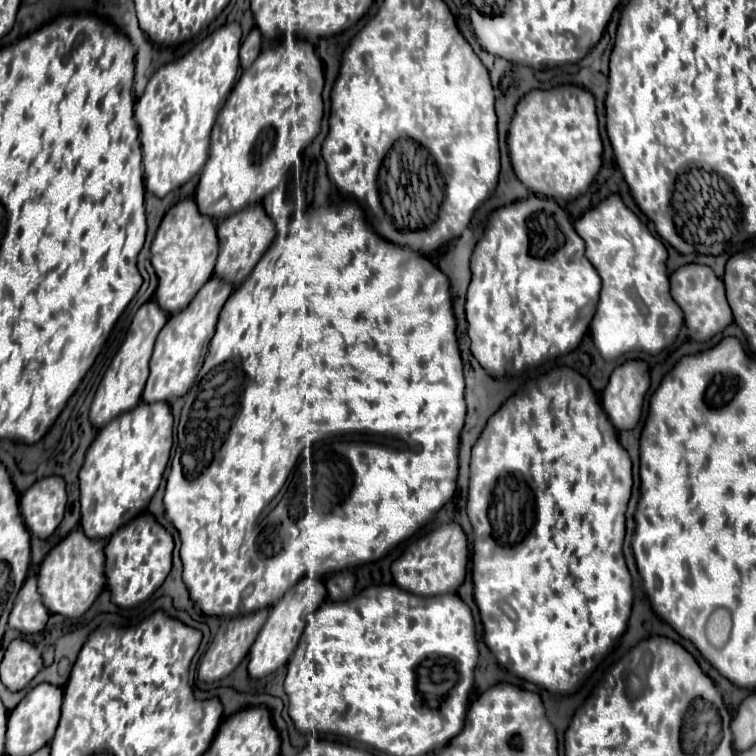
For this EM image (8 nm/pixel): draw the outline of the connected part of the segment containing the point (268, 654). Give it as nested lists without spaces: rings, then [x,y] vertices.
[[[307,575],[307,577],[303,577],[301,581],[297,581],[297,583],[269,609],[269,617],[267,617],[265,625],[261,627],[261,631],[259,631],[259,635],[257,635],[257,639],[255,639],[255,643],[253,643],[251,649],[249,649],[249,665],[247,665],[247,669],[249,669],[249,675],[251,675],[251,677],[255,677],[255,679],[265,677],[265,675],[273,673],[275,669],[283,667],[283,665],[289,661],[289,657],[291,657],[291,653],[293,653],[293,649],[295,649],[295,645],[297,645],[297,641],[299,641],[299,637],[301,637],[301,631],[303,631],[307,613],[309,613],[309,611],[315,611],[315,609],[323,603],[323,599],[327,599],[327,589],[325,589],[323,579],[319,579],[319,577],[309,577],[309,575]]]

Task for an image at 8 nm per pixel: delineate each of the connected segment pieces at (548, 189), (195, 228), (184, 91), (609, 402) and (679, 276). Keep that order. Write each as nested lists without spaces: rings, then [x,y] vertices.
[[[579,85],[529,91],[515,107],[507,147],[515,175],[531,193],[555,199],[583,195],[599,173],[603,155],[593,93]]]
[[[193,199],[175,203],[163,217],[157,235],[151,243],[151,265],[159,279],[155,299],[165,313],[177,313],[187,307],[187,301],[199,291],[199,287],[213,275],[217,261],[217,233],[215,221],[199,211]]]
[[[227,23],[199,41],[189,53],[159,67],[151,75],[145,93],[135,103],[135,119],[139,123],[143,151],[145,187],[149,193],[165,197],[169,191],[187,183],[203,169],[217,111],[235,85],[239,45],[239,23]]]
[[[627,359],[613,369],[607,387],[601,393],[601,401],[605,413],[619,431],[631,429],[639,421],[649,385],[649,365],[641,359]]]
[[[687,263],[687,265],[681,265],[675,273],[671,273],[669,281],[671,281],[671,295],[675,297],[677,305],[683,309],[687,335],[693,341],[707,341],[733,321],[731,309],[725,299],[723,281],[715,275],[711,267],[701,263]]]

